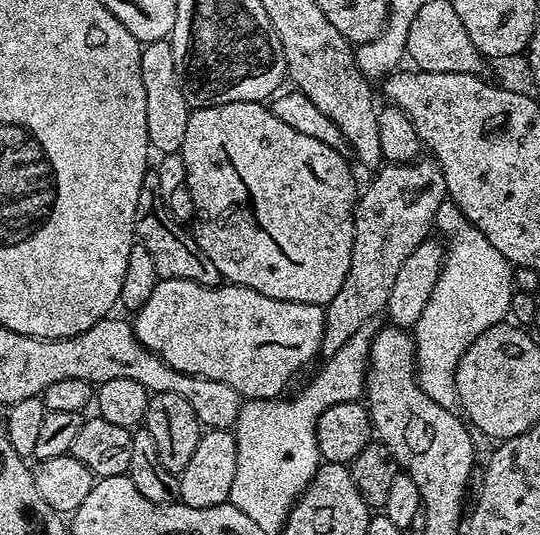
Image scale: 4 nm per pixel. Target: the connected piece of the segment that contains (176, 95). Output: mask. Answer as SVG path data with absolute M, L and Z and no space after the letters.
M170 41L148 42L141 49L141 84L145 88L147 145L156 155L180 153L185 144L185 127L189 125L192 107L188 106L173 64Z

